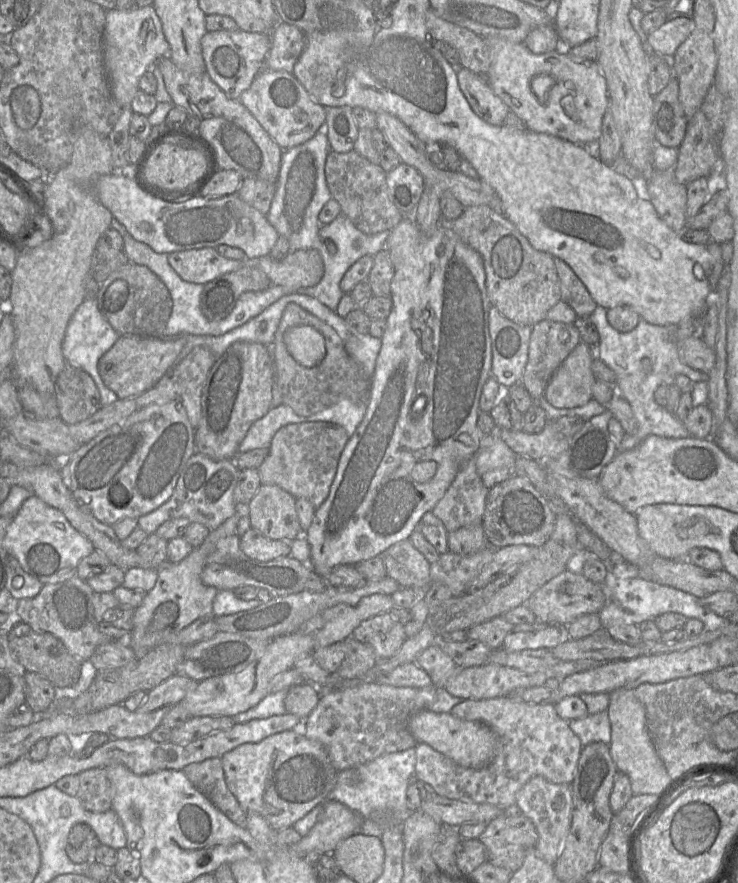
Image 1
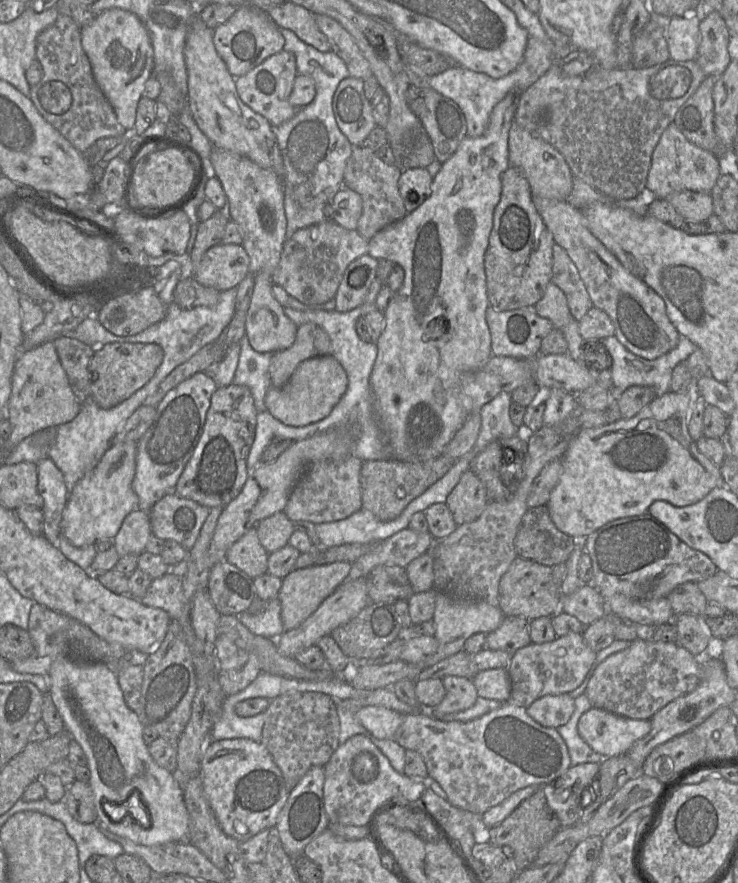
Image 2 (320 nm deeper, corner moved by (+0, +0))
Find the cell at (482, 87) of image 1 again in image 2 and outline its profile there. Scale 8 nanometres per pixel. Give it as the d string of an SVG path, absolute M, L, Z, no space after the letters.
M514 120L509 130L509 161L527 179L533 196L567 201L572 188L573 176L563 155L551 144L519 126Z

